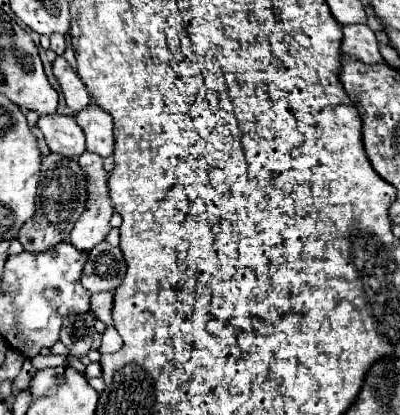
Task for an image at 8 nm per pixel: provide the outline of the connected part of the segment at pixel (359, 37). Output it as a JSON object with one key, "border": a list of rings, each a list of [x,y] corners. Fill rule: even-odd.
{"border":[[[367,24],[343,26],[343,54],[355,56],[365,64],[383,64],[383,58],[377,48],[377,38]]]}

